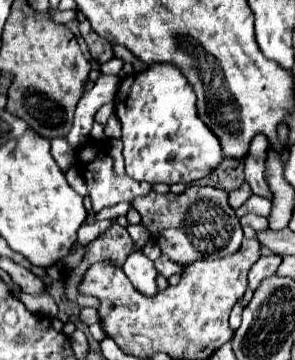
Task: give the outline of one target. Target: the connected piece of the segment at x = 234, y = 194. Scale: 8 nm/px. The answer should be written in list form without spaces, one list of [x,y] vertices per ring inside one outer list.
[[[244,182],[238,190],[232,190],[232,192],[230,192],[230,206],[236,210],[236,208],[242,206],[250,196],[252,196],[252,190],[250,190],[250,186]]]

